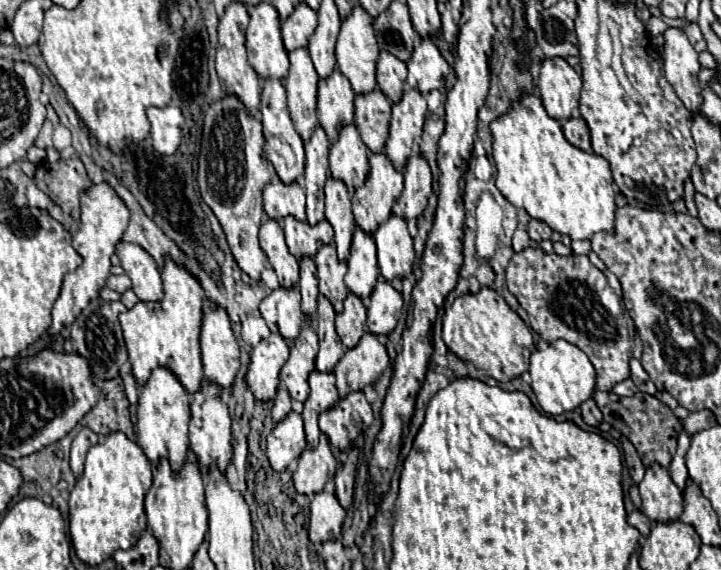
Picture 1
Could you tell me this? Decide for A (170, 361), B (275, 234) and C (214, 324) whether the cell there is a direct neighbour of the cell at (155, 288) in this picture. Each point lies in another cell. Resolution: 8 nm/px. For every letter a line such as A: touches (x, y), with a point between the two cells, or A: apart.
A: touches (162, 290)
B: apart
C: apart

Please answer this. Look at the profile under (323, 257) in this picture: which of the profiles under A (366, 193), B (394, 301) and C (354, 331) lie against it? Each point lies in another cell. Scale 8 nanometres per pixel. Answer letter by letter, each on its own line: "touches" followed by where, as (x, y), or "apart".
A: apart
B: apart
C: touches (343, 304)

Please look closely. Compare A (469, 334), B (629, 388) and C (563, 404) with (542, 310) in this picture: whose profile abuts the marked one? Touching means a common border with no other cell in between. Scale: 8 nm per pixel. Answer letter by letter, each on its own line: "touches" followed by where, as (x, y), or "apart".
A: touches (531, 329)
B: touches (619, 382)
C: touches (582, 352)

